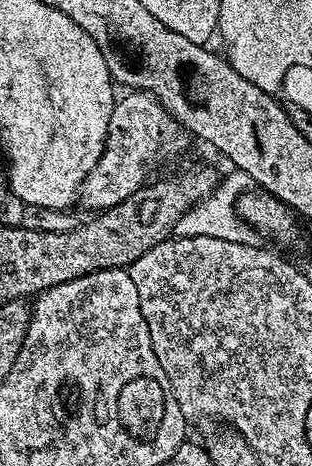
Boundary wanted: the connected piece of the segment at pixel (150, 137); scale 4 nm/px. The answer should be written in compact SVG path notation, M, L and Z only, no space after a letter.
M127 90L125 94L112 109L106 148L102 151L100 161L92 165L92 173L84 177L82 188L78 190L77 202L83 203L90 213L107 211L110 207L120 205L120 201L132 197L132 193L140 190L151 178L150 167L156 166L158 159L178 155L186 147L188 132L178 126L156 96L147 91Z

